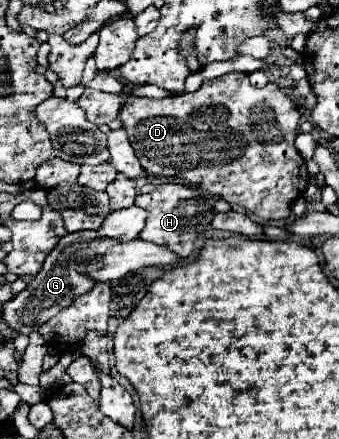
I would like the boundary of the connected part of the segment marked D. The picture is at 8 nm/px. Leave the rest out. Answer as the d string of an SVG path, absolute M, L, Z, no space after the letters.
M245 72L205 80L193 94L161 100L129 96L119 114L145 172L201 186L205 192L219 194L263 220L289 218L293 200L309 184L305 160L295 148L299 118L297 102L277 84L257 88Z

